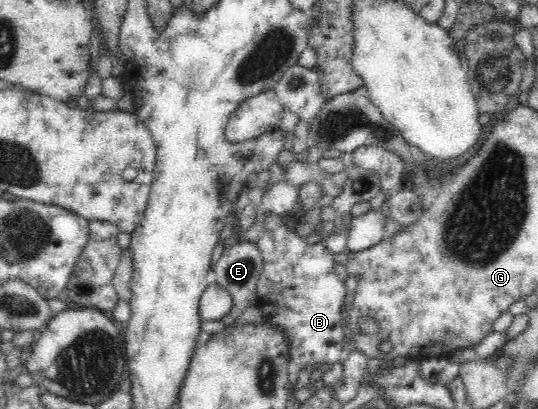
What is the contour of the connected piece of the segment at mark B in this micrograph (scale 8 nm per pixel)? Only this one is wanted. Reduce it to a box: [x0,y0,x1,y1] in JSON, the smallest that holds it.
[255,213,355,369]

